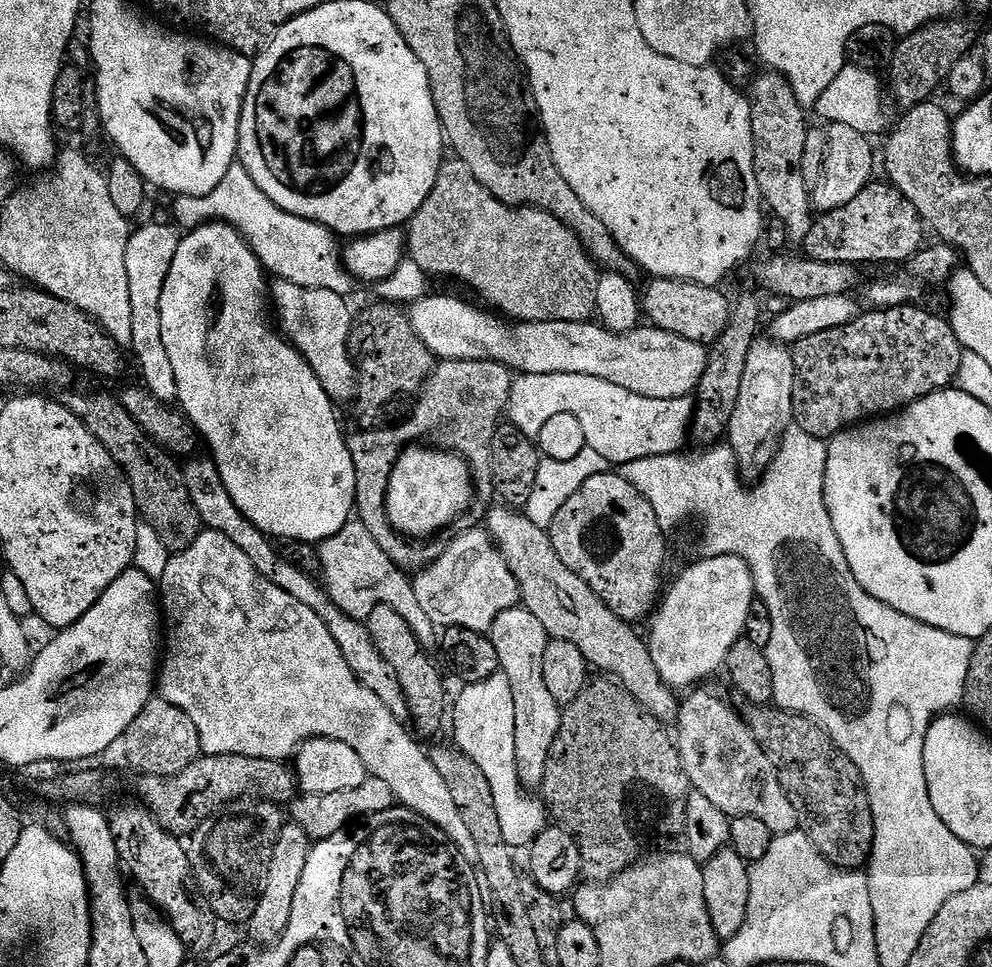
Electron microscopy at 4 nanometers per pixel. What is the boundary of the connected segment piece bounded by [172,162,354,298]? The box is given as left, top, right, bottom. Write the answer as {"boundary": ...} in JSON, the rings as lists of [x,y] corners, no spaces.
{"boundary":[[[238,162],[226,170],[226,178],[222,178],[222,182],[218,182],[210,194],[178,196],[174,203],[176,205],[172,212],[176,215],[175,223],[181,229],[201,228],[202,225],[213,222],[228,224],[249,244],[265,273],[272,275],[273,272],[273,277],[294,282],[294,286],[330,290],[339,296],[351,297],[354,277],[344,266],[342,248],[341,245],[336,245],[338,240],[334,233],[313,220],[298,218],[282,210],[282,206],[274,206],[274,202],[270,202],[270,198],[258,190],[258,182],[254,182],[254,178],[250,178],[250,174],[246,174]]]}

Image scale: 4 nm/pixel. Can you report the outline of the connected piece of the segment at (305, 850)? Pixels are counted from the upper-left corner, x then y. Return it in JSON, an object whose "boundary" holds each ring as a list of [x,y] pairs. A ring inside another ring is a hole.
{"boundary":[[[291,822],[285,823],[282,834],[278,834],[278,842],[274,842],[274,858],[270,858],[270,870],[260,889],[260,901],[246,925],[247,939],[251,943],[257,946],[274,944],[286,930],[290,910],[294,910],[294,890],[298,890],[298,882],[302,882],[302,870],[306,870],[306,858],[310,858],[313,843],[302,826]]]}

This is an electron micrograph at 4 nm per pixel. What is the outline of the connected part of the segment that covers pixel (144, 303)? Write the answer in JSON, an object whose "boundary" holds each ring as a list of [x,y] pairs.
{"boundary":[[[141,224],[129,235],[126,246],[126,278],[130,278],[130,319],[134,329],[130,351],[136,355],[136,364],[144,379],[141,380],[143,387],[163,404],[172,406],[177,403],[178,382],[174,382],[174,370],[160,337],[160,291],[166,282],[166,274],[170,274],[170,266],[174,262],[174,254],[182,236],[169,224]]]}

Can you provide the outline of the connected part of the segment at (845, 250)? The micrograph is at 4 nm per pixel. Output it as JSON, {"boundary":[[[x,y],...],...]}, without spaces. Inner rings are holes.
{"boundary":[[[868,183],[864,189],[840,209],[817,215],[812,222],[812,236],[824,244],[827,255],[839,264],[851,264],[860,256],[861,265],[868,264],[872,256],[901,256],[907,258],[919,252],[925,243],[925,225],[918,210],[891,183]]]}

